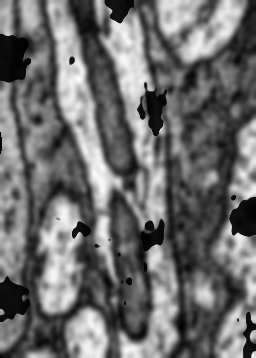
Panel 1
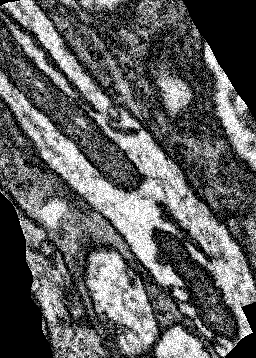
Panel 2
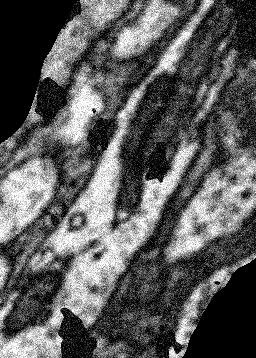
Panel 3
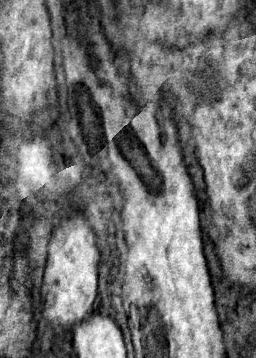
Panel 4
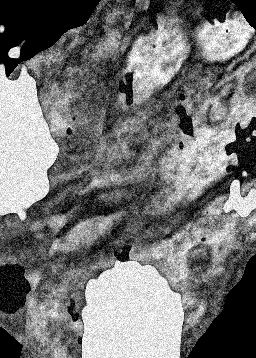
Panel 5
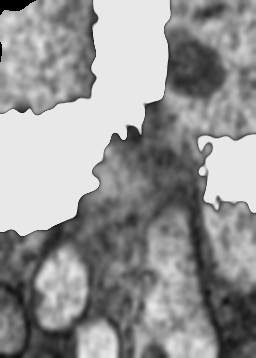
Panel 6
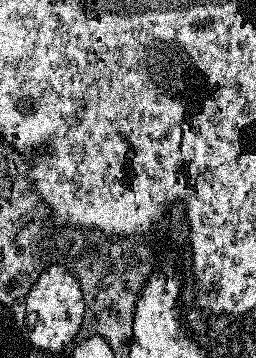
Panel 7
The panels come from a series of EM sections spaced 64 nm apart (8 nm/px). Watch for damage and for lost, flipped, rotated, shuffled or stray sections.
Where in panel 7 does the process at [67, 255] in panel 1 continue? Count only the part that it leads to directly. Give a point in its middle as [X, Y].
[57, 298]

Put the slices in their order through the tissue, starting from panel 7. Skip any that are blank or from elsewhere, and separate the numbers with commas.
7, 6, 5, 4, 3, 2, 1

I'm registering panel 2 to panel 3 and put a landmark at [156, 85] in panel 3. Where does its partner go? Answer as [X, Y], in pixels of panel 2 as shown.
[56, 138]

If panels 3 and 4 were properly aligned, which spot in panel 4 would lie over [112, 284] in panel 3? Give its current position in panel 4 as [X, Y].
[199, 259]

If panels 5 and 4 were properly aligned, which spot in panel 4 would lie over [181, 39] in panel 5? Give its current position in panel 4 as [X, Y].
[74, 319]

